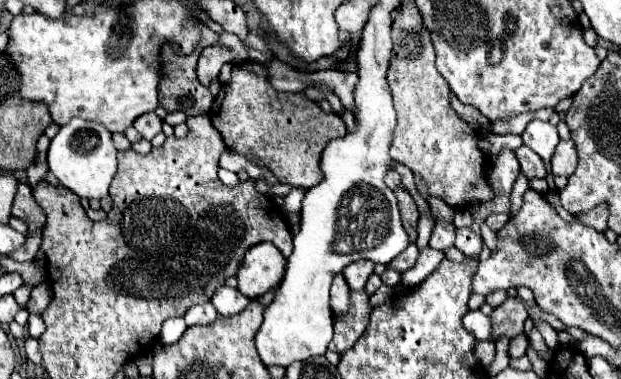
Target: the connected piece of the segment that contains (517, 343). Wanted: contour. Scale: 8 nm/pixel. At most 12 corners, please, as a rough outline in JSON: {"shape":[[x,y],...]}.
{"shape":[[526,334],[512,338],[510,354],[512,358],[524,356],[528,350]]}

